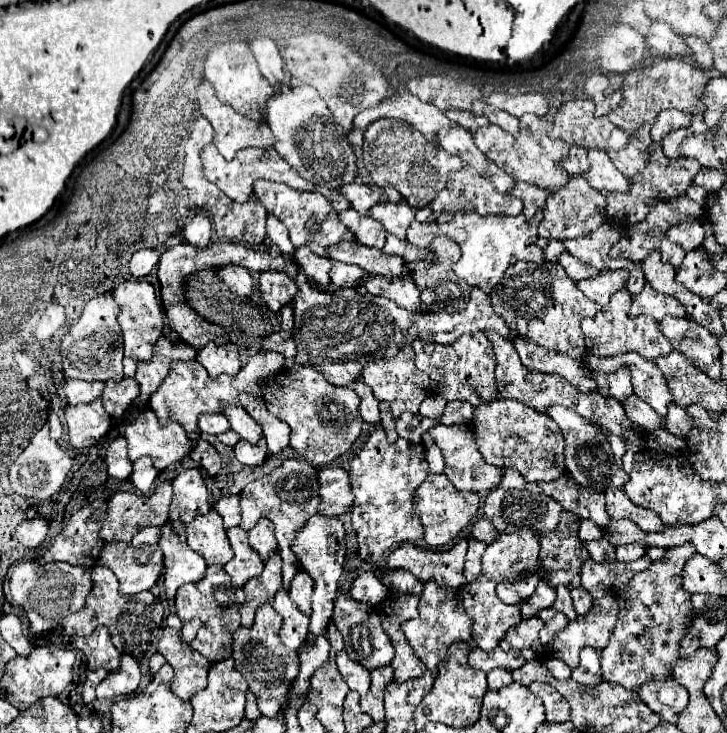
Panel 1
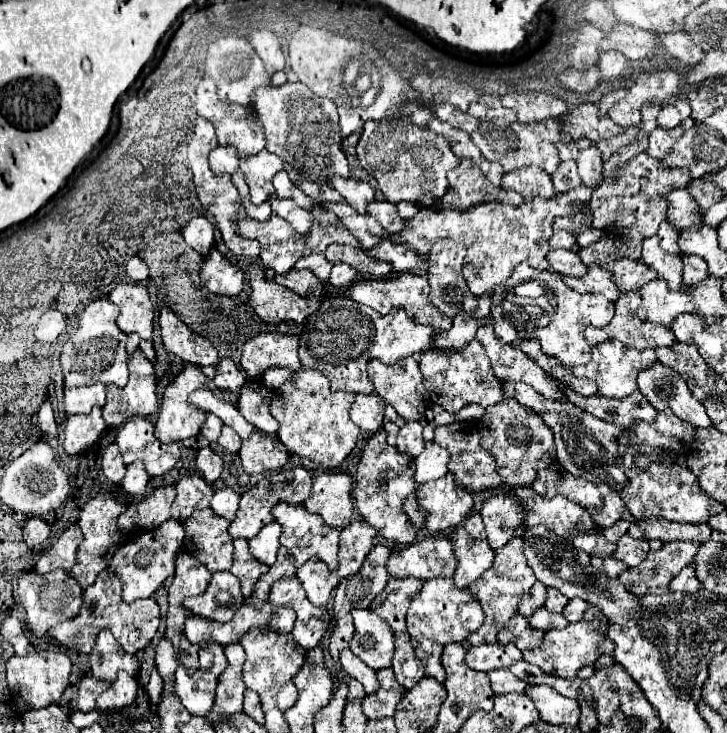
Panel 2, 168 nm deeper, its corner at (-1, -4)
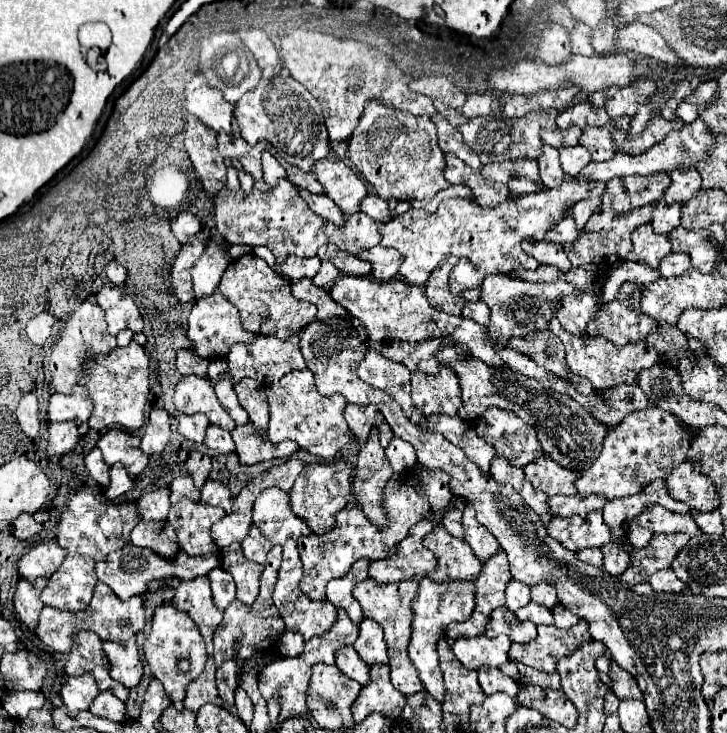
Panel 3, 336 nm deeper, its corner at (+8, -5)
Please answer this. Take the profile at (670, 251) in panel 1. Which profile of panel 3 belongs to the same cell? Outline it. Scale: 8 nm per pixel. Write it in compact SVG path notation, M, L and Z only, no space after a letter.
M663 198L653 208L653 230L657 234L669 234L681 222L681 202L667 204Z

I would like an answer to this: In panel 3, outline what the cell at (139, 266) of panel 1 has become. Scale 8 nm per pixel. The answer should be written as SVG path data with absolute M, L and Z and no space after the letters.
M109 262L109 266L105 268L105 274L107 274L107 278L109 278L115 286L121 286L121 284L125 282L125 278L127 278L125 268L123 268L121 264L117 264L117 262Z

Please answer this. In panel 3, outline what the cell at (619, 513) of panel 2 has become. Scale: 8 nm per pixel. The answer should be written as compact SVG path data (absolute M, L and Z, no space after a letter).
M551 496L547 498L549 512L553 516L575 516L575 514L585 514L591 512L593 508L601 510L607 500L601 500L601 496Z

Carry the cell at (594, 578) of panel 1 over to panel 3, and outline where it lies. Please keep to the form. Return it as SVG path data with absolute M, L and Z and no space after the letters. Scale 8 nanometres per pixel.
M585 548L585 550L579 550L577 554L575 554L581 562L587 562L587 564L591 564L591 566L601 566L601 550L599 548Z

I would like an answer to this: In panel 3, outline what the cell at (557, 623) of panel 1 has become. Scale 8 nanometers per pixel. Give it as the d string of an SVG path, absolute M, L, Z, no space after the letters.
M529 602L525 608L519 608L515 612L515 616L519 620L531 620L535 624L553 624L553 614L549 608L537 604L537 602Z

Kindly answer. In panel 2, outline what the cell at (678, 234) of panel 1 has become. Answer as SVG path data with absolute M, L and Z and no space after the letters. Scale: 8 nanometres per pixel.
M676 189L668 193L668 221L678 229L684 231L688 227L704 225L702 213L698 203L688 195L686 189Z

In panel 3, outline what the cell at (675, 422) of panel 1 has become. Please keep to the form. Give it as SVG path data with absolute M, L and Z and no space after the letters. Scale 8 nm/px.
M647 408L629 414L623 422L609 428L603 450L593 466L577 478L577 494L581 498L589 494L603 496L607 500L623 498L641 492L647 484L657 478L665 478L673 464L681 464L687 458L689 450L689 436L685 436L677 418L661 408Z

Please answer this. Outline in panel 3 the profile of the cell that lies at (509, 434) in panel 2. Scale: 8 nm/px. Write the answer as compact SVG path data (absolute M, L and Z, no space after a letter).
M489 408L477 420L475 430L477 436L495 448L495 452L501 452L501 456L519 468L543 454L535 428L525 424L519 416L513 416L513 412Z

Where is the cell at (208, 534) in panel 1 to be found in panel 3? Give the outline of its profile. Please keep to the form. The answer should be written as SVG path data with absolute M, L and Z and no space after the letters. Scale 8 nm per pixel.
M183 498L171 506L167 520L175 528L183 552L189 556L205 556L215 546L209 530L221 516L225 516L225 510L219 506L207 506L203 502Z

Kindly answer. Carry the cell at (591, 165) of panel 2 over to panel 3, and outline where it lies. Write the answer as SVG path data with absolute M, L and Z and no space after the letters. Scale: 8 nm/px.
M561 146L559 148L559 160L561 160L561 168L565 174L575 176L577 172L581 172L581 168L585 168L589 164L589 152L585 148L577 148L577 146Z

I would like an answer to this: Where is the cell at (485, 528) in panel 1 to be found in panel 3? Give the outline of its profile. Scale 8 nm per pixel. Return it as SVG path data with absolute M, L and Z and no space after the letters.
M451 508L445 512L443 520L441 520L441 526L455 538L461 538L461 532L463 532L463 526L461 526L461 510L457 508Z

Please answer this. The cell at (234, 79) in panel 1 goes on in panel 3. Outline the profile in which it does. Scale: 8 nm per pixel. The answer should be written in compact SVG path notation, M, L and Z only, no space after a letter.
M217 32L203 42L199 56L199 70L209 80L209 86L221 90L225 100L229 100L231 104L235 104L245 92L253 90L261 80L261 68L257 66L257 60L245 48L239 34L235 32Z

